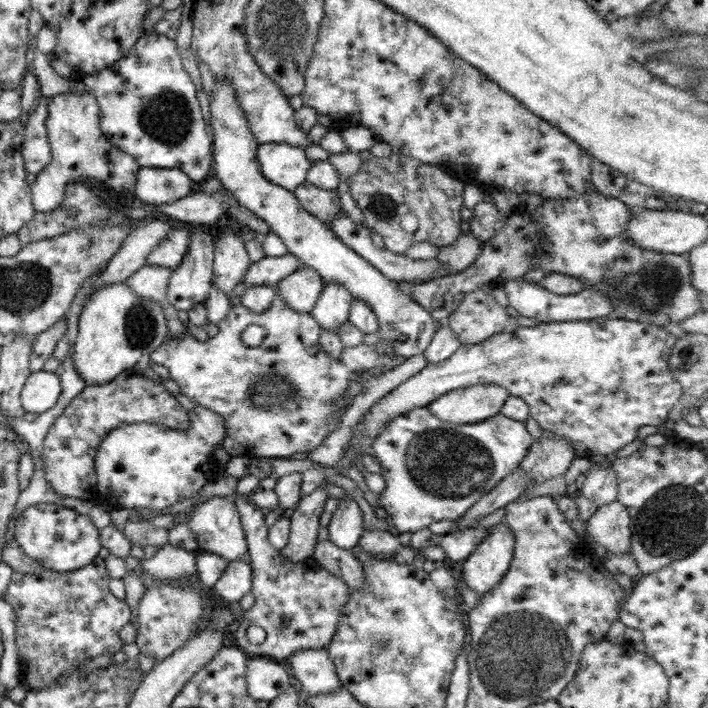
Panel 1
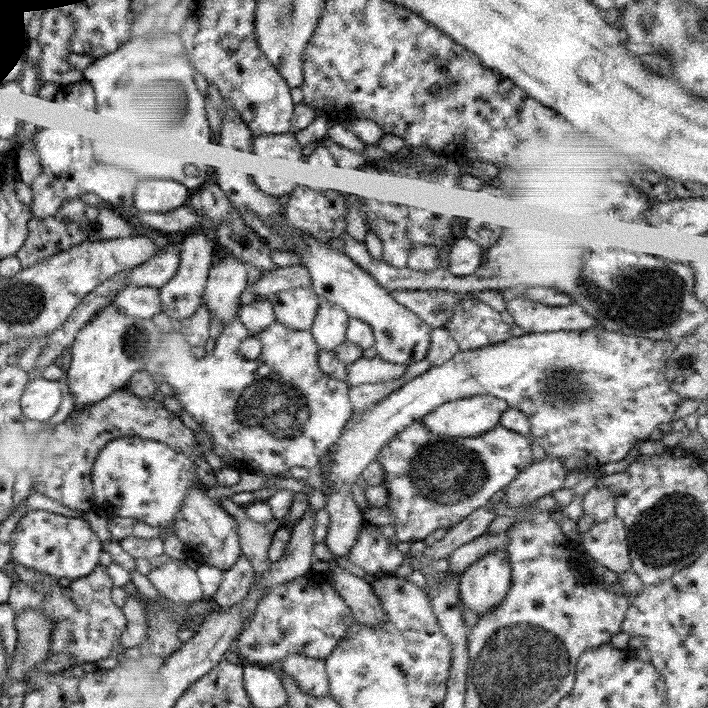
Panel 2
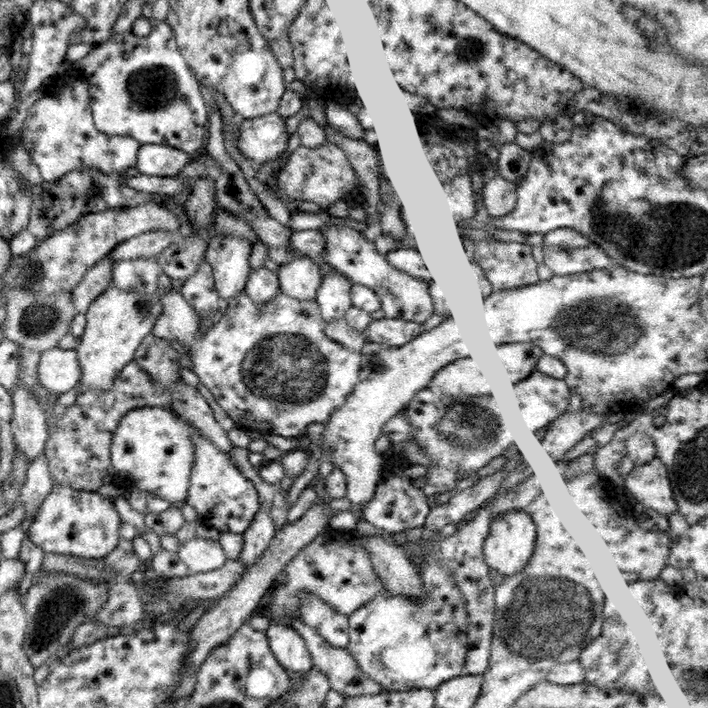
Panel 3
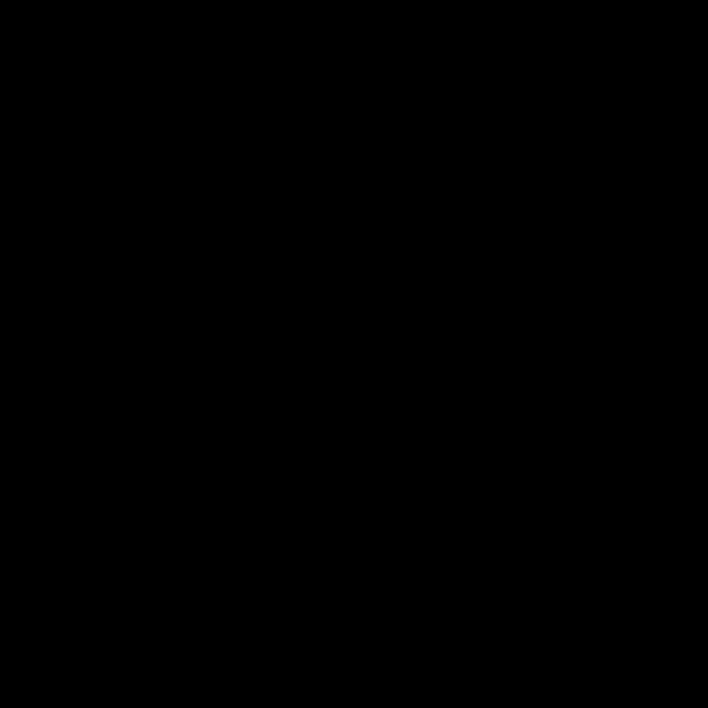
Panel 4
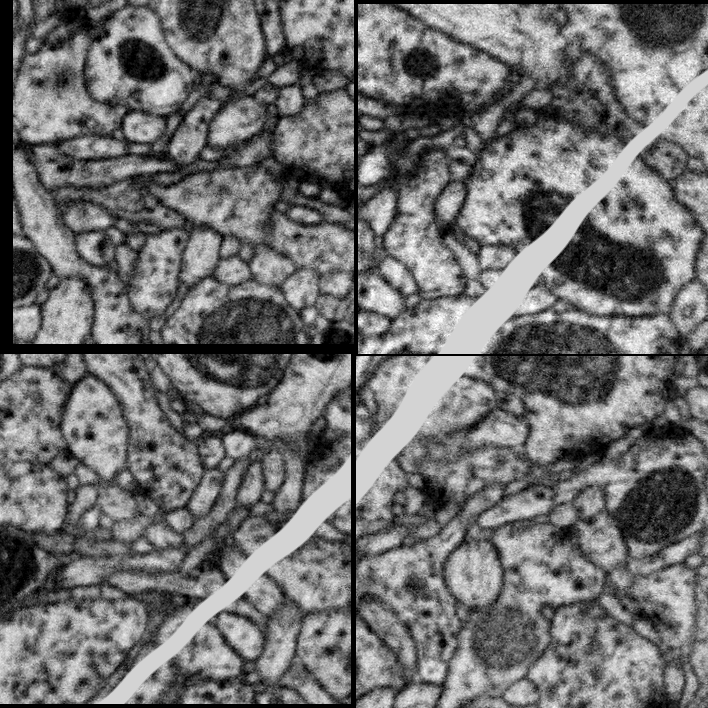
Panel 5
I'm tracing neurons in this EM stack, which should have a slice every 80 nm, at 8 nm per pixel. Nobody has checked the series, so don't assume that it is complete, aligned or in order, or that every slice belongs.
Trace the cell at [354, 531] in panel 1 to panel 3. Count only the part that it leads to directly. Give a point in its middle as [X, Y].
[624, 336]

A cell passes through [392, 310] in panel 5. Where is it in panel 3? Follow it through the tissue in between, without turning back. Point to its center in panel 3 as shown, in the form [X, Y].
[402, 297]

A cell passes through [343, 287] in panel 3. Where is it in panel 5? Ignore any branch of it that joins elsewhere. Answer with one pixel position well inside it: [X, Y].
[301, 289]

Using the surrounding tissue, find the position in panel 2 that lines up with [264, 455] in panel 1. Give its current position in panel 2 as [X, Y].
[261, 468]

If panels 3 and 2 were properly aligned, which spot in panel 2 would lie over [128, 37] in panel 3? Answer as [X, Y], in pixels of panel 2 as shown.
[136, 50]

